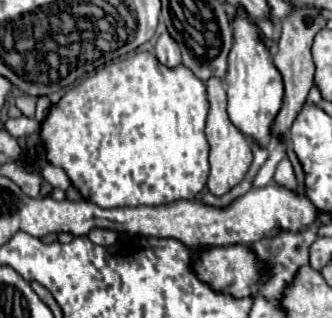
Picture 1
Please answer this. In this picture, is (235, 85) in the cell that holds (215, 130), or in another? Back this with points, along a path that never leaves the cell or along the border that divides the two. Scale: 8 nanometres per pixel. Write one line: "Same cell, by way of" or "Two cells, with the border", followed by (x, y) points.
Two cells, with the border (223, 79), (223, 85), (225, 86), (227, 94), (228, 116), (230, 117), (230, 120), (247, 137), (249, 137), (250, 140), (252, 140), (252, 142)

